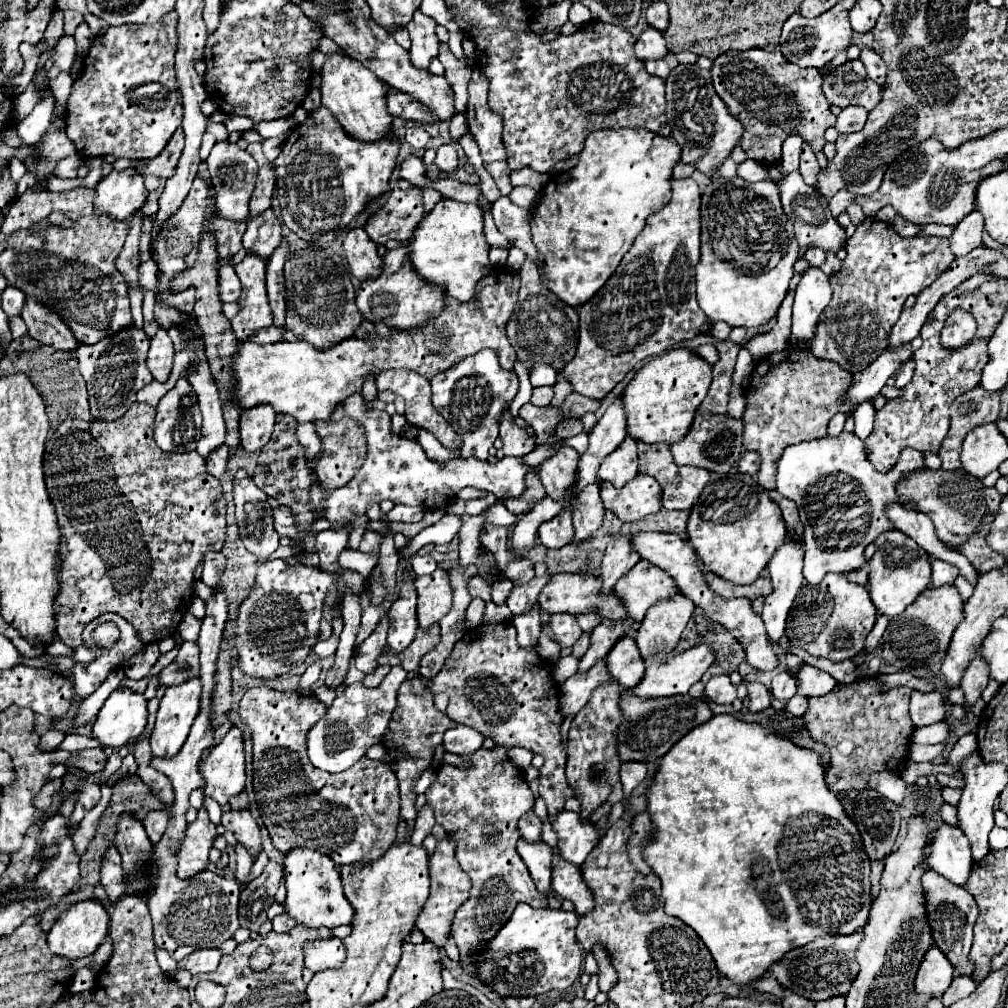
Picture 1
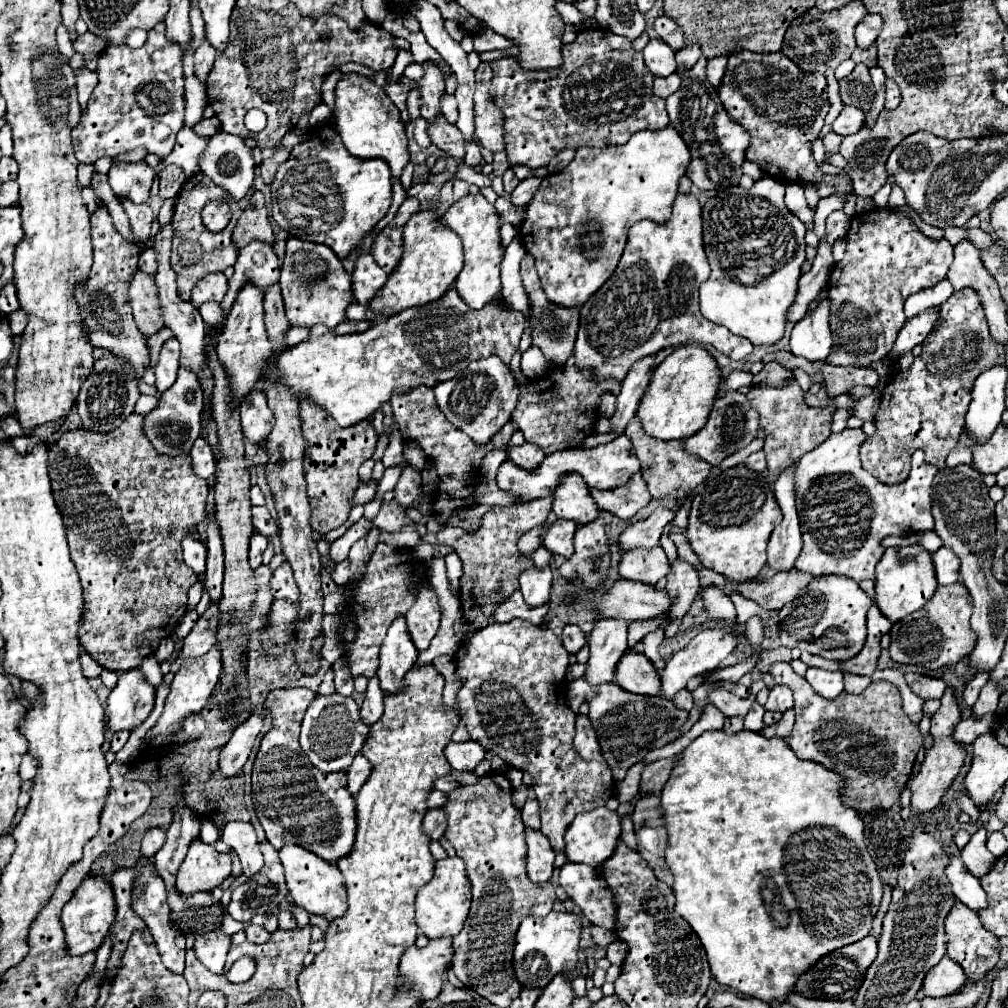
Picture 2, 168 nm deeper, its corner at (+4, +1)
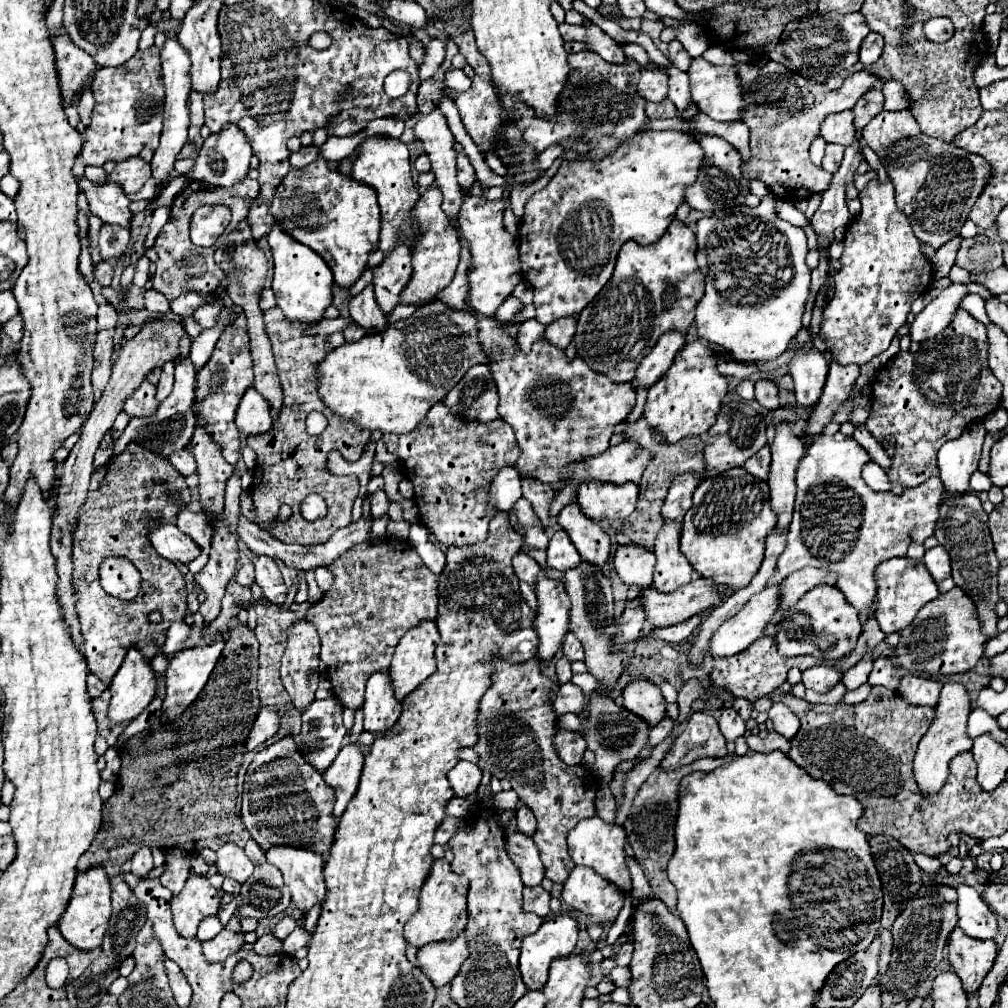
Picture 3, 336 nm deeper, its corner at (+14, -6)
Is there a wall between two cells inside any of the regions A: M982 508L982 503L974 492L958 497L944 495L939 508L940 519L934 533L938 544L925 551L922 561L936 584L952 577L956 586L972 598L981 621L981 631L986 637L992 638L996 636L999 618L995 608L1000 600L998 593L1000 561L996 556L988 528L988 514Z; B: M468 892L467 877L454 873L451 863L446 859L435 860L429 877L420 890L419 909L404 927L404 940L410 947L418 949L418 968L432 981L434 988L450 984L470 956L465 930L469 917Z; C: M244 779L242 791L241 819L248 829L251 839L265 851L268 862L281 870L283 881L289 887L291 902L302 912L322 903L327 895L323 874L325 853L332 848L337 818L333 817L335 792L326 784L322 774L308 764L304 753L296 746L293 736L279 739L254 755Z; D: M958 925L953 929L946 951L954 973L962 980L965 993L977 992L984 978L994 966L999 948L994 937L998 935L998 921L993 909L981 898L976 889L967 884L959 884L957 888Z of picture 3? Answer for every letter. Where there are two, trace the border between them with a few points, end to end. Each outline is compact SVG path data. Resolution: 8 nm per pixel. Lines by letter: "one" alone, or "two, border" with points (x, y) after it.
A: two, border (938, 544), (946, 550), (949, 556), (951, 576)
B: two, border (464, 930), (461, 929), (451, 938), (425, 944), (419, 950)
C: two, border (265, 852), (275, 844), (290, 844), (292, 846), (308, 848), (323, 855)
D: two, border (957, 926), (974, 938), (992, 940)

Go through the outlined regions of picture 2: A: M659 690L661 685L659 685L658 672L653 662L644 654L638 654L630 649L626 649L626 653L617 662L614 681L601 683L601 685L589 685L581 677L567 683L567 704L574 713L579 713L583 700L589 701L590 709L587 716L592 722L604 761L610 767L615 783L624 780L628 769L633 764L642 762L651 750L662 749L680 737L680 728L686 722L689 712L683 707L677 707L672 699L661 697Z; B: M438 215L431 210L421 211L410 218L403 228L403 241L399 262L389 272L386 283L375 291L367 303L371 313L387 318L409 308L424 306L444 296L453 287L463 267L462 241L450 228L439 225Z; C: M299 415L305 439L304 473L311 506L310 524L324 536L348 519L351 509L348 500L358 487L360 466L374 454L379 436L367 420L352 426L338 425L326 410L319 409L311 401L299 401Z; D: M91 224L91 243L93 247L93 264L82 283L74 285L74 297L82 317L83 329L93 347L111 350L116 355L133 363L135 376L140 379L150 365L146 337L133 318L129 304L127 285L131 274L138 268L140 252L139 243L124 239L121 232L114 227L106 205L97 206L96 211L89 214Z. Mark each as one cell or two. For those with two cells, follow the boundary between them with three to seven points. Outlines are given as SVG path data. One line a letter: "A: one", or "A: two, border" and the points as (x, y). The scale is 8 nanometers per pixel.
A: two, border (614, 680), (624, 689), (633, 693), (659, 695)
B: one
C: one
D: one

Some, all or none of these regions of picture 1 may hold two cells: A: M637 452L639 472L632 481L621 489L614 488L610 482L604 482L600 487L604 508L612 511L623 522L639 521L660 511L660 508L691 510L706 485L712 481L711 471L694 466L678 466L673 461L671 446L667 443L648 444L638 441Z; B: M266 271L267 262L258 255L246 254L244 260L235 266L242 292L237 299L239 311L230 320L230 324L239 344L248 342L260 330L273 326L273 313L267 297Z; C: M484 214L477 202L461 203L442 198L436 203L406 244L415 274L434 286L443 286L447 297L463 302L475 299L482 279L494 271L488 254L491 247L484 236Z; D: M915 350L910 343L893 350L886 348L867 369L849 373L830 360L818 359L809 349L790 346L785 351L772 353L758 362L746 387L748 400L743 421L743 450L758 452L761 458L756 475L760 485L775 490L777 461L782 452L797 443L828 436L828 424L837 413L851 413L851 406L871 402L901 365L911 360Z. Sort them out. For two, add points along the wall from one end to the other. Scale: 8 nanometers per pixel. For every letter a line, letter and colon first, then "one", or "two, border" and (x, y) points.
A: two, border (638, 472), (649, 474), (658, 483), (661, 491), (662, 507)
B: one
C: one
D: two, border (853, 374), (849, 389), (845, 394), (845, 400), (850, 406)

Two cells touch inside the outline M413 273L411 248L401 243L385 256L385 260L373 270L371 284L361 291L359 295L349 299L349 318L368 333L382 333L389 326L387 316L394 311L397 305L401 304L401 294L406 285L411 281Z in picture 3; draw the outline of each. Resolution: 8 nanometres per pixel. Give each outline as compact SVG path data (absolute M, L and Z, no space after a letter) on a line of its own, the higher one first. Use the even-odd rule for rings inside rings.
M401 243L385 256L385 260L373 270L372 286L381 313L385 316L401 304L401 294L411 281L413 273L411 248Z
M372 284L367 285L359 295L349 299L348 309L352 323L359 325L367 334L382 333L389 326L387 316L381 313L377 305Z

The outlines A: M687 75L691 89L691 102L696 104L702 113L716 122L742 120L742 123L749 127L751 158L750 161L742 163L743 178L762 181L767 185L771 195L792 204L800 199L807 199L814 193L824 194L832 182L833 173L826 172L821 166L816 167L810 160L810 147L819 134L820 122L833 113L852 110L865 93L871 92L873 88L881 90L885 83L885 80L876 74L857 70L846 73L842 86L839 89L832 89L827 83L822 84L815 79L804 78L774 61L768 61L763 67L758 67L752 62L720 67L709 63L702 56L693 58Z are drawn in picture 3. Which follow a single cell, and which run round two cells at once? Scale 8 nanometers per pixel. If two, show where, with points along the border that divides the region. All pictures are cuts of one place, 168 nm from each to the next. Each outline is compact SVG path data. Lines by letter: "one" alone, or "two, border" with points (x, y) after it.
A: two, border (735, 66), (745, 106), (740, 116), (741, 119)

